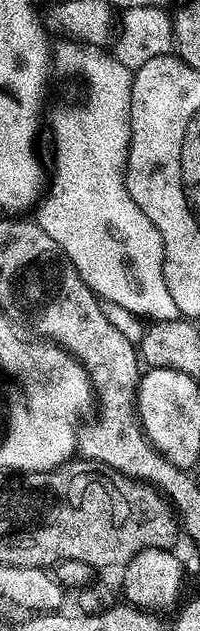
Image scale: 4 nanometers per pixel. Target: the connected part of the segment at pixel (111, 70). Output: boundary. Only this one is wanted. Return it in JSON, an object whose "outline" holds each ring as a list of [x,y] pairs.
{"outline":[[[83,40],[67,41],[60,42],[57,46],[55,43],[54,66],[55,69],[56,66],[60,69],[62,77],[76,78],[77,84],[80,85],[80,95],[69,106],[64,106],[61,110],[56,110],[52,114],[52,138],[56,141],[56,171],[52,174],[52,187],[49,190],[47,187],[42,201],[35,211],[35,221],[39,222],[40,227],[46,232],[46,236],[50,236],[50,240],[54,240],[54,244],[58,244],[58,248],[62,248],[64,255],[74,264],[78,276],[82,276],[84,283],[92,289],[97,298],[105,302],[120,304],[127,311],[139,315],[141,319],[151,320],[152,322],[169,322],[175,318],[180,318],[181,313],[178,304],[174,304],[174,296],[170,296],[164,279],[164,245],[162,244],[162,236],[158,232],[158,228],[154,228],[154,224],[150,224],[150,216],[146,216],[146,212],[142,212],[142,208],[138,208],[138,204],[134,204],[134,200],[124,183],[124,168],[128,164],[128,149],[132,139],[130,108],[132,107],[133,71],[120,64],[119,60],[116,59],[115,53],[109,52],[105,47],[92,46],[89,42]]]}

